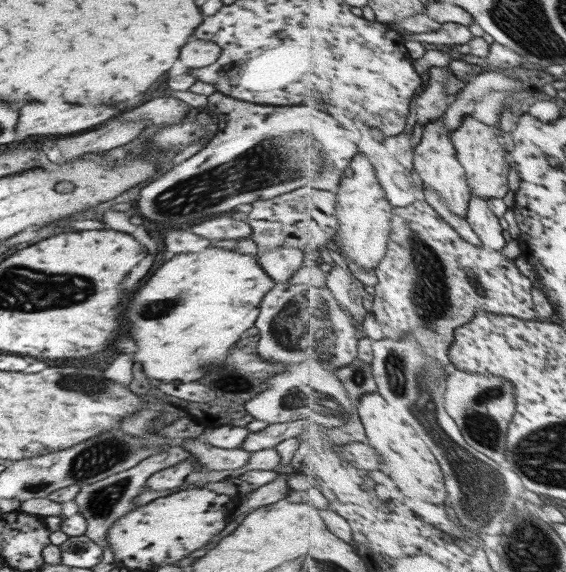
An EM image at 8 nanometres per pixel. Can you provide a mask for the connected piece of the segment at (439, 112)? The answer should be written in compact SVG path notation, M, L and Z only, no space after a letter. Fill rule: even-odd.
M444 67L430 68L430 84L414 105L420 124L426 126L432 121L437 121L454 104L456 94L450 93L449 71L449 68L447 71Z

